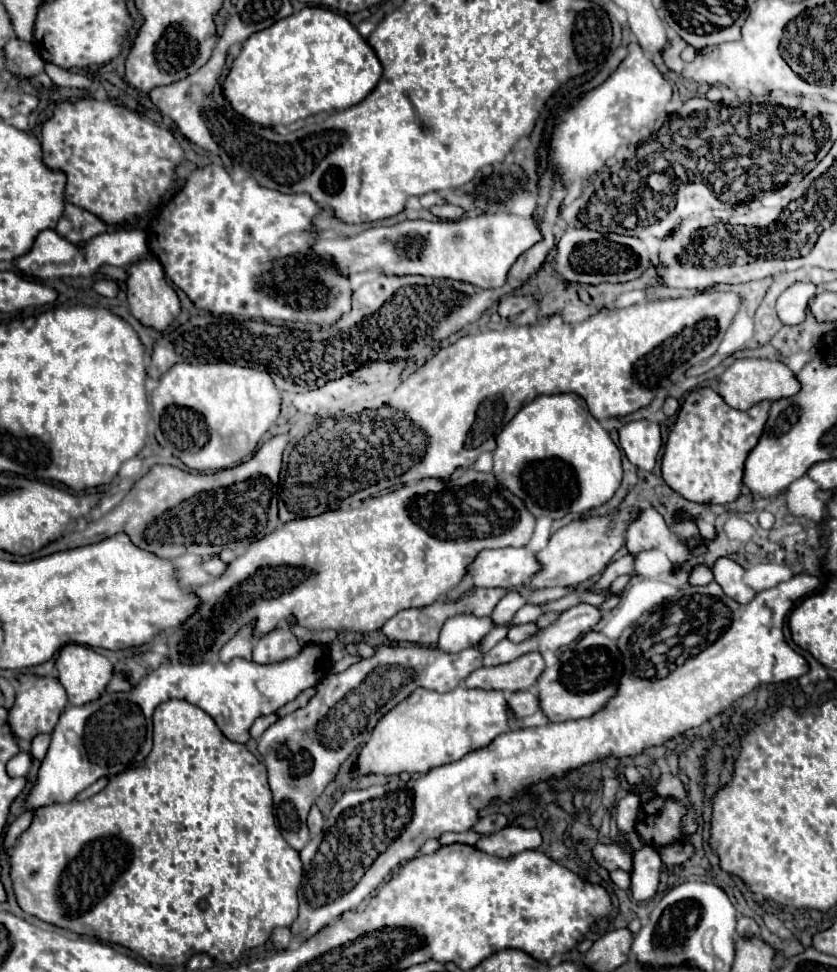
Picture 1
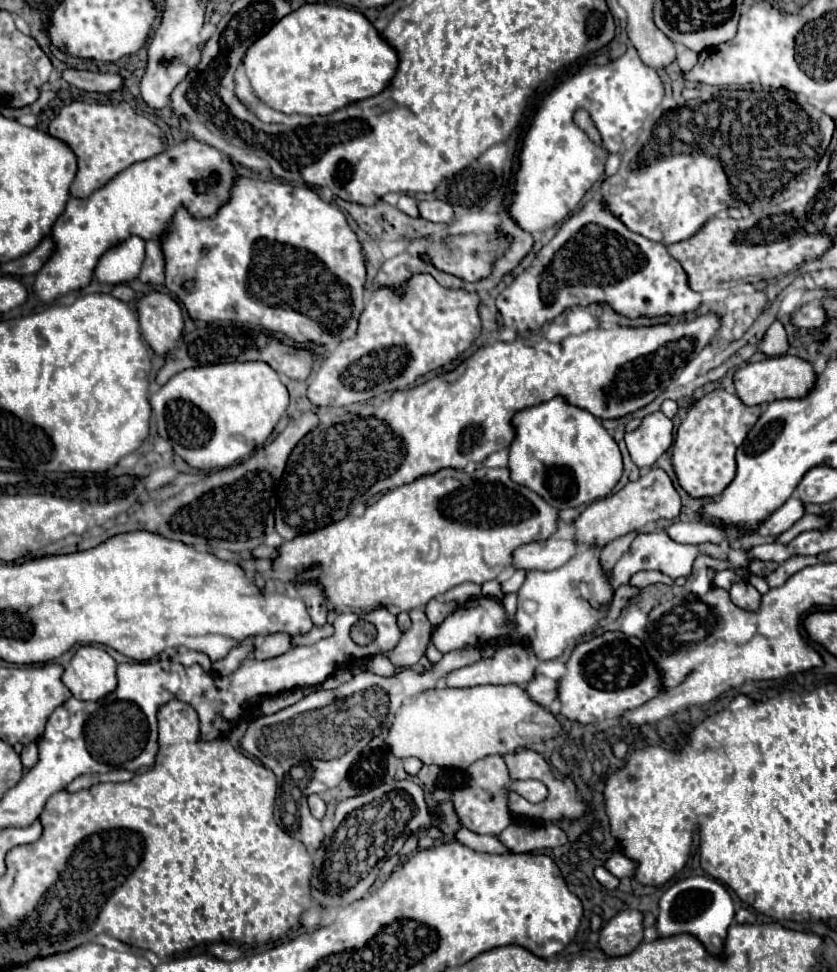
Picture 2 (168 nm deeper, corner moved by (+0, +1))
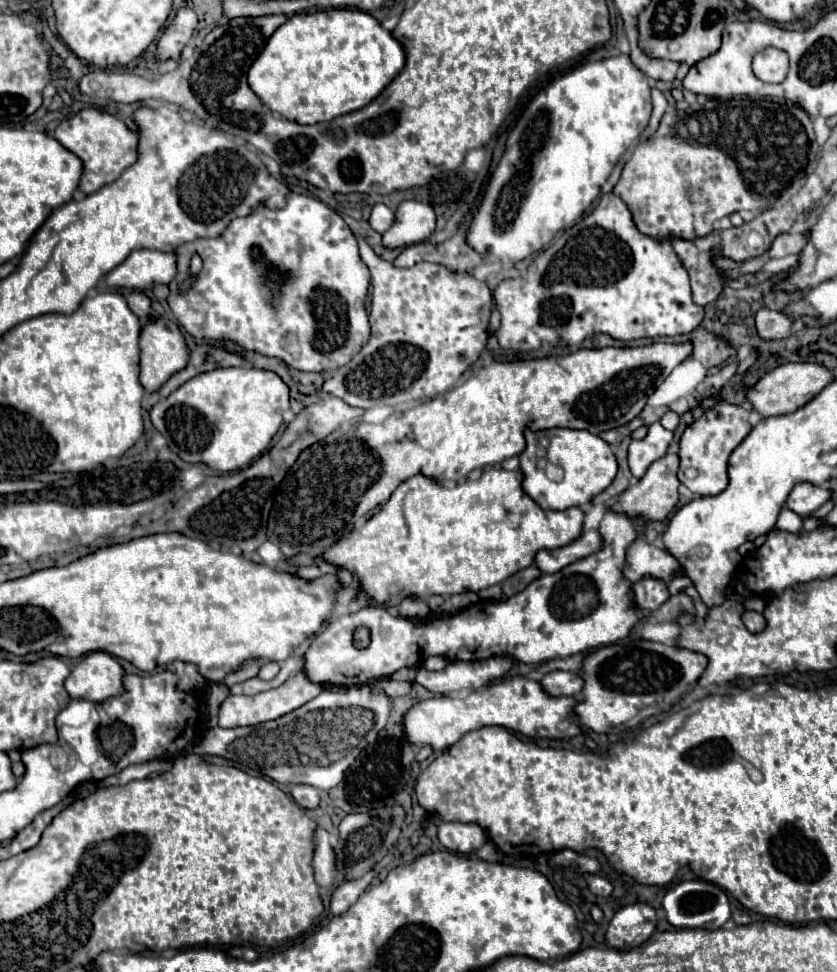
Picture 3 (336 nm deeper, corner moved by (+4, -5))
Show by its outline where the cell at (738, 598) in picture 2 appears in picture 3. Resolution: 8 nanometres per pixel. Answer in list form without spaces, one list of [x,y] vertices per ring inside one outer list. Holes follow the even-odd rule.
[[[745,610],[743,616],[741,616],[741,620],[743,620],[743,624],[747,626],[749,632],[761,632],[761,630],[765,628],[765,618],[763,618],[763,614],[753,612],[753,610]]]

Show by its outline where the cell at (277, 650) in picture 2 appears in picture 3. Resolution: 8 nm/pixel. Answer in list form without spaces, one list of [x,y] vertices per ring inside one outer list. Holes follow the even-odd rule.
[[[263,662],[263,666],[261,666],[257,676],[261,680],[273,680],[277,674],[279,674],[279,664],[277,662]]]

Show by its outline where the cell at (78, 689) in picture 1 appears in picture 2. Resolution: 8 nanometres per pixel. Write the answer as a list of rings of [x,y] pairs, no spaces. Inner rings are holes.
[[[81,646],[65,668],[63,684],[79,700],[99,700],[117,688],[117,662],[97,646]]]

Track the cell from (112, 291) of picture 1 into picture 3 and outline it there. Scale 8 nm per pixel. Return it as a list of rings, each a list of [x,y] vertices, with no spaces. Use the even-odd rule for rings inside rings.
[[[131,292],[131,294],[127,294],[127,304],[143,320],[147,320],[151,316],[151,300],[143,292]]]

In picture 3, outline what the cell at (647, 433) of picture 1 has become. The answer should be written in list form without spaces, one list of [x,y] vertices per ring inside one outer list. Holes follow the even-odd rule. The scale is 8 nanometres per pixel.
[[[659,422],[649,426],[649,432],[643,440],[631,440],[627,458],[633,476],[641,478],[647,472],[647,468],[667,452],[671,440],[673,440],[673,432],[665,430]]]

